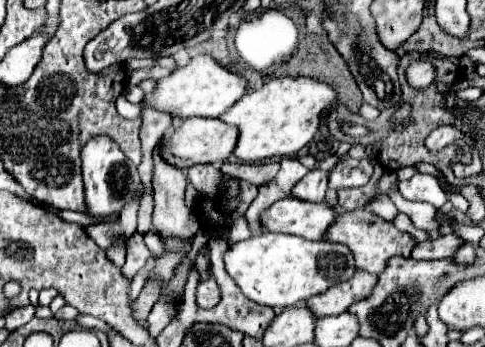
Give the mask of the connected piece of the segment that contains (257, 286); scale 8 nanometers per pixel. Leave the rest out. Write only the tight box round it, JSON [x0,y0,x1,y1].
[225,232,357,308]

